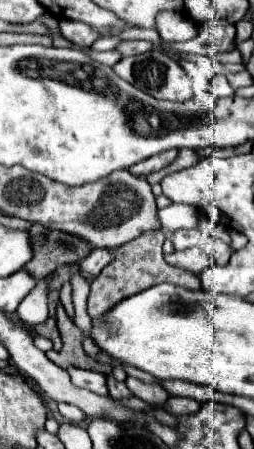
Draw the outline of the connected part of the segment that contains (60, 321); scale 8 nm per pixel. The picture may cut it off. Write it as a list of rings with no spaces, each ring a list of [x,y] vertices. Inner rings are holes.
[[[61,302],[57,304],[57,328],[63,340],[63,348],[59,352],[49,350],[47,358],[51,362],[55,362],[61,368],[69,368],[69,366],[77,366],[77,368],[85,368],[85,370],[93,370],[93,372],[101,372],[105,376],[111,374],[111,366],[99,364],[93,358],[89,358],[83,350],[83,340],[85,334],[73,324],[73,320],[65,314]]]

